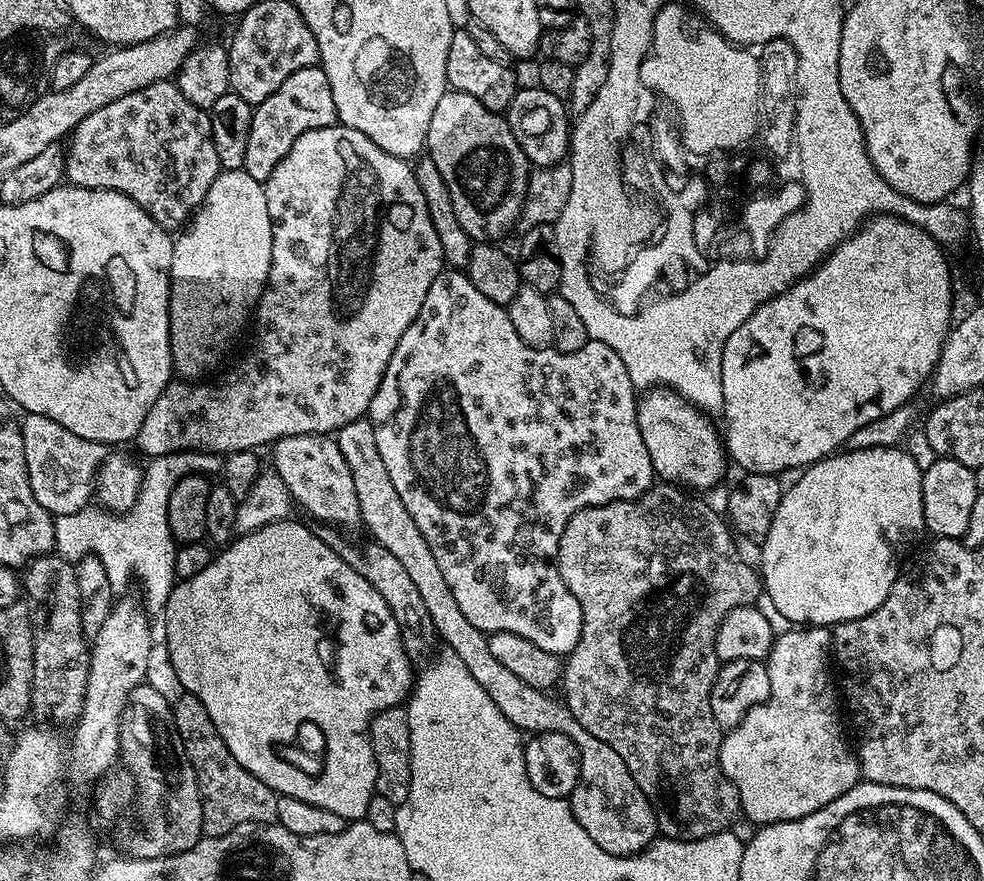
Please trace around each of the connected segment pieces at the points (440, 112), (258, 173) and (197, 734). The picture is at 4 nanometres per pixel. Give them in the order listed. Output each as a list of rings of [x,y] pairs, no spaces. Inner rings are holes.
[[[446,91],[438,106],[434,106],[434,118],[430,118],[426,152],[432,157],[434,166],[438,166],[442,179],[450,189],[454,214],[458,214],[458,223],[462,225],[462,230],[466,230],[466,234],[474,242],[503,241],[503,236],[511,230],[512,224],[514,228],[520,219],[530,175],[528,158],[511,132],[507,119],[499,112],[486,110],[486,106],[482,106],[478,98],[470,98],[470,94]]]
[[[313,66],[290,74],[290,78],[286,78],[286,82],[282,82],[274,94],[252,109],[250,138],[246,138],[246,158],[242,171],[255,180],[268,180],[274,166],[278,166],[278,162],[290,154],[290,146],[294,146],[294,142],[298,142],[306,130],[318,130],[335,123],[334,94],[324,69]]]
[[[181,691],[179,695],[177,700],[171,701],[172,717],[200,787],[204,836],[221,836],[239,824],[276,823],[277,793],[266,786],[266,782],[254,778],[254,774],[250,774],[250,770],[246,770],[246,766],[226,750],[226,742],[222,742],[222,734],[218,734],[214,722],[210,722],[206,706],[202,706],[194,694]]]

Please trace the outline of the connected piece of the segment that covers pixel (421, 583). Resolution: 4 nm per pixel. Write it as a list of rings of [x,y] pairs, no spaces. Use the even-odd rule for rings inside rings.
[[[367,418],[346,422],[334,439],[338,450],[342,450],[342,458],[346,458],[346,466],[350,466],[350,475],[354,478],[354,491],[358,493],[358,510],[360,524],[368,527],[368,532],[375,543],[381,544],[398,562],[402,562],[406,574],[418,586],[418,594],[422,594],[422,602],[430,614],[430,622],[435,635],[444,639],[443,645],[466,665],[466,670],[490,694],[494,706],[510,718],[515,728],[524,734],[539,734],[541,732],[561,732],[566,734],[580,752],[580,777],[574,786],[570,797],[574,818],[606,850],[614,856],[630,856],[644,851],[653,840],[657,839],[656,810],[652,803],[642,794],[638,782],[630,774],[626,762],[602,738],[594,738],[570,714],[568,705],[563,699],[556,700],[545,689],[535,688],[515,674],[510,674],[494,654],[488,649],[488,636],[478,626],[470,626],[466,614],[462,614],[454,593],[446,583],[442,569],[430,554],[430,546],[426,546],[426,538],[422,538],[422,530],[414,526],[414,518],[402,506],[402,498],[398,498],[398,490],[394,490],[394,482],[390,482],[390,474],[382,462],[382,454],[378,454],[378,441],[374,439],[374,426]]]

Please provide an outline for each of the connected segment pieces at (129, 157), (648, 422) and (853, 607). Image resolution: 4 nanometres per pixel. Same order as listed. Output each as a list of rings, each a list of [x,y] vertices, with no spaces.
[[[171,79],[154,82],[102,106],[78,122],[66,140],[64,175],[67,183],[77,184],[79,188],[105,188],[126,194],[138,202],[154,222],[169,230],[183,229],[204,201],[210,182],[214,182],[221,171],[212,137],[211,115],[194,106],[194,102],[190,102],[190,98],[186,98]]]
[[[663,386],[653,387],[639,397],[636,409],[638,410],[638,426],[642,430],[642,440],[646,442],[646,450],[650,453],[652,471],[661,481],[688,490],[707,490],[715,488],[721,483],[724,471],[730,468],[730,457],[726,451],[725,441],[719,427],[712,425],[713,417],[707,412],[700,411],[695,404],[688,403],[684,397]]]
[[[897,446],[894,448],[871,448],[870,450],[854,450],[853,452],[847,450],[837,451],[831,456],[825,456],[823,460],[819,460],[816,464],[810,464],[807,468],[803,469],[797,475],[797,478],[793,484],[787,485],[784,488],[784,496],[780,499],[780,505],[778,510],[774,514],[774,522],[770,522],[770,534],[766,534],[766,538],[762,542],[762,562],[759,566],[759,573],[762,577],[762,588],[765,593],[768,593],[771,601],[774,602],[778,608],[779,613],[783,617],[788,618],[793,626],[835,626],[846,622],[847,620],[857,620],[862,618],[866,614],[870,614],[874,610],[878,610],[878,606],[882,606],[882,602],[886,602],[886,598],[890,594],[890,590],[894,586],[896,577],[900,575],[902,571],[902,563],[900,564],[899,556],[907,550],[908,544],[912,544],[916,540],[916,535],[919,532],[925,531],[924,526],[924,511],[922,510],[922,468],[921,465],[916,465],[916,460],[908,452],[903,452],[903,447]]]

